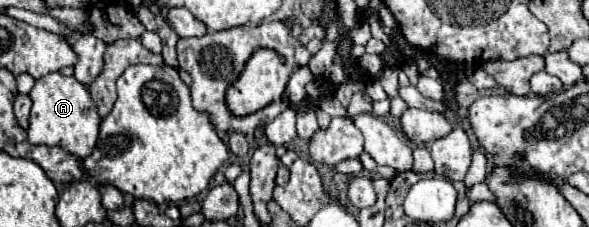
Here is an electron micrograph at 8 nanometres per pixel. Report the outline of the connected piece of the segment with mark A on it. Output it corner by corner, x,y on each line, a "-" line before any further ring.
52,72
36,80
30,98
32,98
32,110
30,110
28,142
32,142
34,146
60,146
80,160
92,154
98,140
100,116
96,110
96,102
92,100
84,84
76,82
74,76
62,76
60,72

